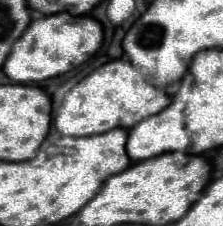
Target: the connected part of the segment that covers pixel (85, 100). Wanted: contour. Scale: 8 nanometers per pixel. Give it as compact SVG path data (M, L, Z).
M116 59L92 71L74 89L66 93L62 105L54 113L54 127L60 135L70 135L70 137L98 135L114 127L130 129L140 119L146 119L148 115L156 115L168 107L172 97L174 95L166 95L164 89L146 83L130 61Z

